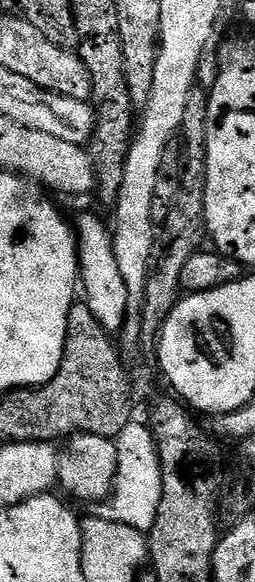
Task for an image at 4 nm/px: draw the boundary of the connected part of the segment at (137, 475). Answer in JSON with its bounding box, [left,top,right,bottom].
[97,421,164,533]

